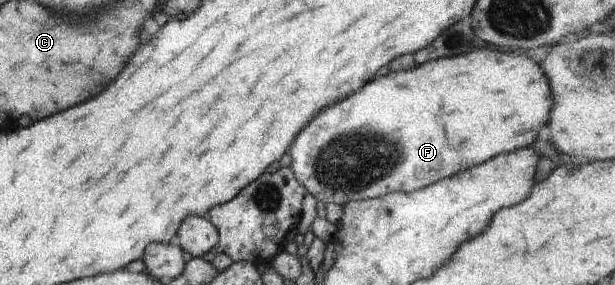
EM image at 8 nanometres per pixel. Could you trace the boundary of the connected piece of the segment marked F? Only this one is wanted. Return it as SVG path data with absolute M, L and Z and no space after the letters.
M481 48L457 58L431 60L413 70L377 76L359 92L321 110L297 134L288 152L290 169L317 201L345 206L389 193L410 193L463 172L467 166L483 164L497 154L531 146L537 132L547 126L554 105L549 80L537 66L539 63L529 56Z

